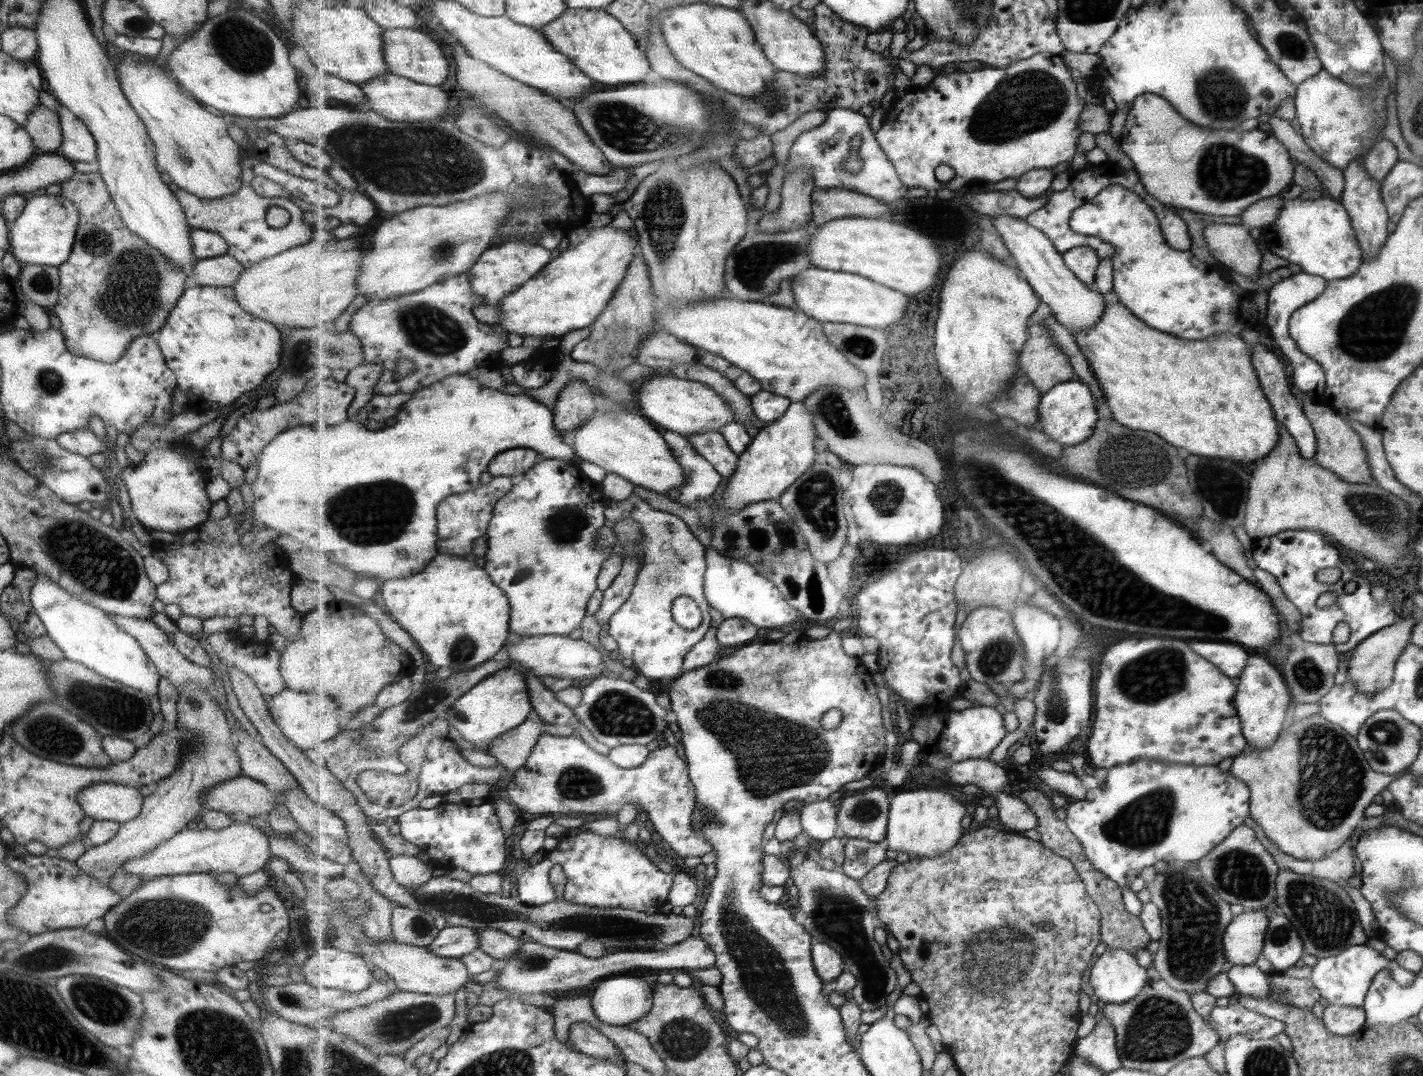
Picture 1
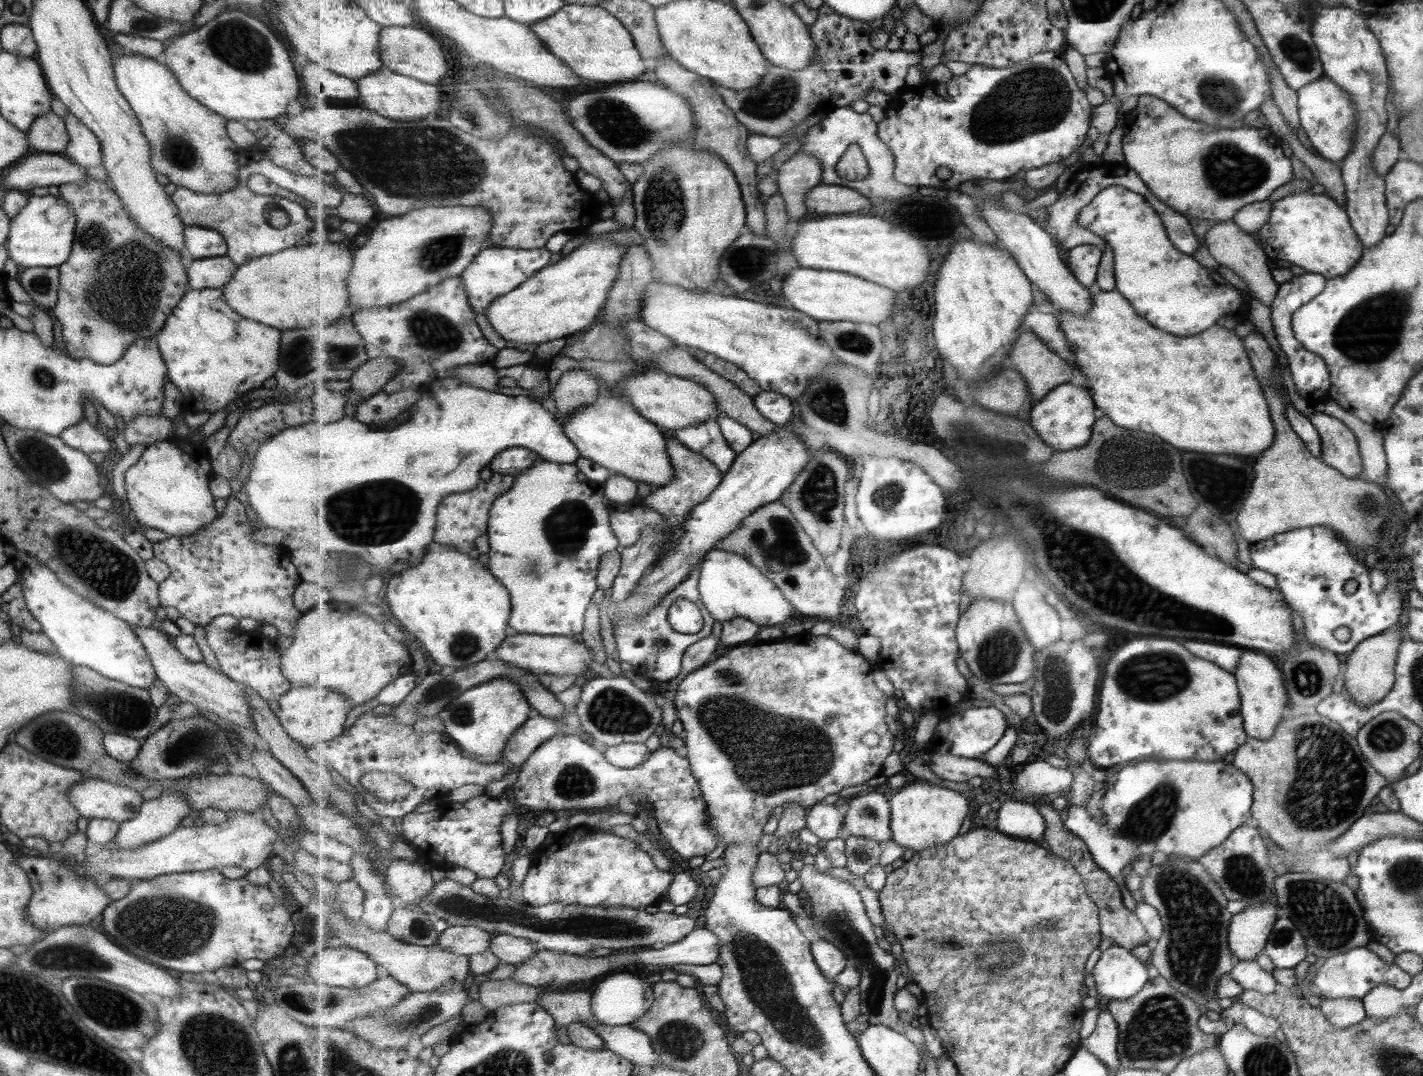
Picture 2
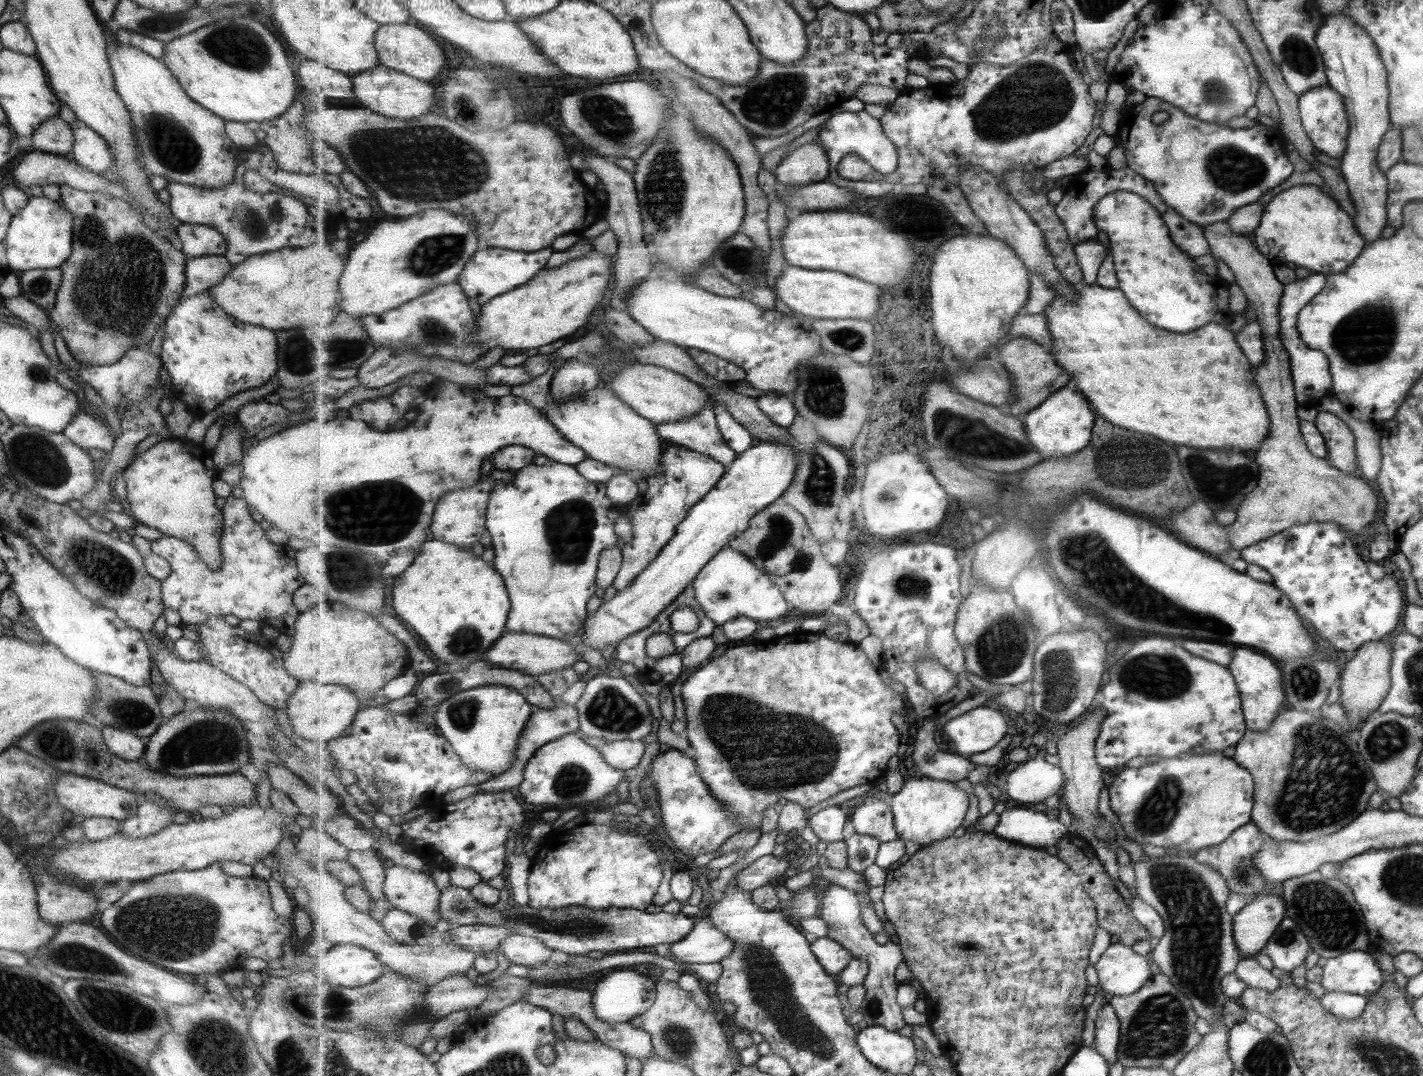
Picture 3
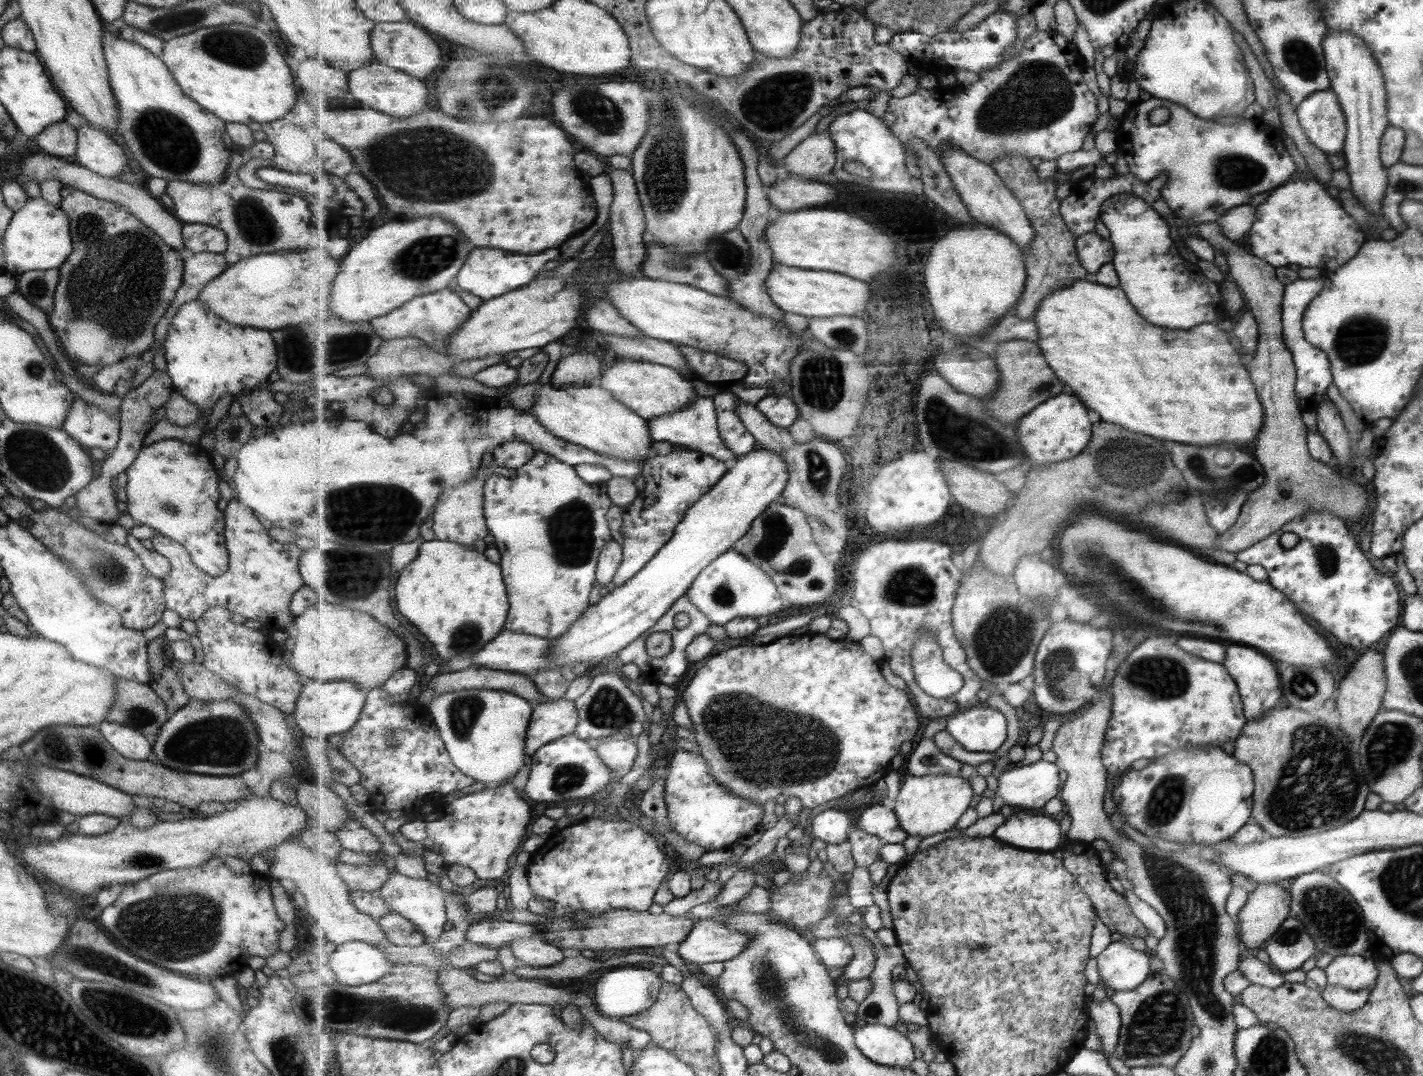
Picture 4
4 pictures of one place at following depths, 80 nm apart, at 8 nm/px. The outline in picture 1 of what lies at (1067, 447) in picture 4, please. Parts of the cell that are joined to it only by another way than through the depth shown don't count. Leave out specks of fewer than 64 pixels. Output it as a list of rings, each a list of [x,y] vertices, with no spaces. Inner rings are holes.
[[[1081,380],[1059,383],[1047,394],[1042,395],[1040,406],[1040,426],[1043,432],[1064,447],[1075,446],[1091,438],[1098,425],[1098,402],[1091,387]]]

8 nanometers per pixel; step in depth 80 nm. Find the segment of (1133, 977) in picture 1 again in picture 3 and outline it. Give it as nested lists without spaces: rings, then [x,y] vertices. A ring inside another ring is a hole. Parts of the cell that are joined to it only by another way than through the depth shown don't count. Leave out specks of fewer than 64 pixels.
[[[1113,943],[1095,964],[1101,989],[1113,996],[1130,996],[1149,981],[1149,957],[1137,956],[1131,947]]]

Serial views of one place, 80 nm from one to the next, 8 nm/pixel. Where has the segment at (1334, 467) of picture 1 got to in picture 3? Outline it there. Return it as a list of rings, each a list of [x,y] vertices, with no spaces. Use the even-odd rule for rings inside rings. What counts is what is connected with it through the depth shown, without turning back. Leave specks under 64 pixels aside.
[[[1317,411],[1314,425],[1323,437],[1326,460],[1332,467],[1352,476],[1355,470],[1355,443],[1349,427],[1331,412]]]

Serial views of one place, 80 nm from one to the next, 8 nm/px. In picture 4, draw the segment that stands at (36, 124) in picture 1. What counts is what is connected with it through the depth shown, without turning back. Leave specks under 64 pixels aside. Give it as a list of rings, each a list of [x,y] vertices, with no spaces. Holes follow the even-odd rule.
[[[65,121],[53,122],[31,139],[39,150],[56,157],[67,157],[76,149],[76,131]]]

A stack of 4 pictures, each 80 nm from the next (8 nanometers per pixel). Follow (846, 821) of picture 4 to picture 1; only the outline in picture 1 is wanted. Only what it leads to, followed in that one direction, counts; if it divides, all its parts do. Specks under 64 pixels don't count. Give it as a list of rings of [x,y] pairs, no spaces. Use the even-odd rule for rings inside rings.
[[[833,798],[800,804],[800,817],[804,832],[812,842],[831,840],[840,835],[840,826],[837,822],[838,812],[833,804]]]

